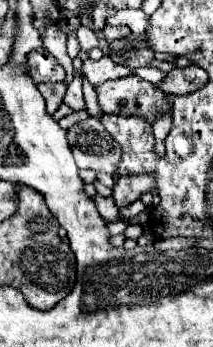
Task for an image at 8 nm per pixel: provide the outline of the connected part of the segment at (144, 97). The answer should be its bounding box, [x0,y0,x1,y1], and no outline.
[96,74,170,124]

